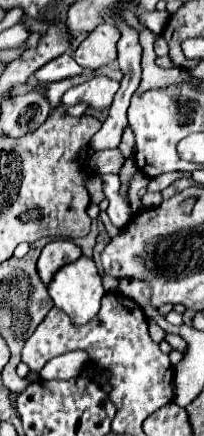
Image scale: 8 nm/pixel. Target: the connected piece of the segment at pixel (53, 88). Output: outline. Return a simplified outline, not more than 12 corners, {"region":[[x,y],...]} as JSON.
{"region":[[87,76],[45,84],[51,108],[61,104],[63,92]]}

